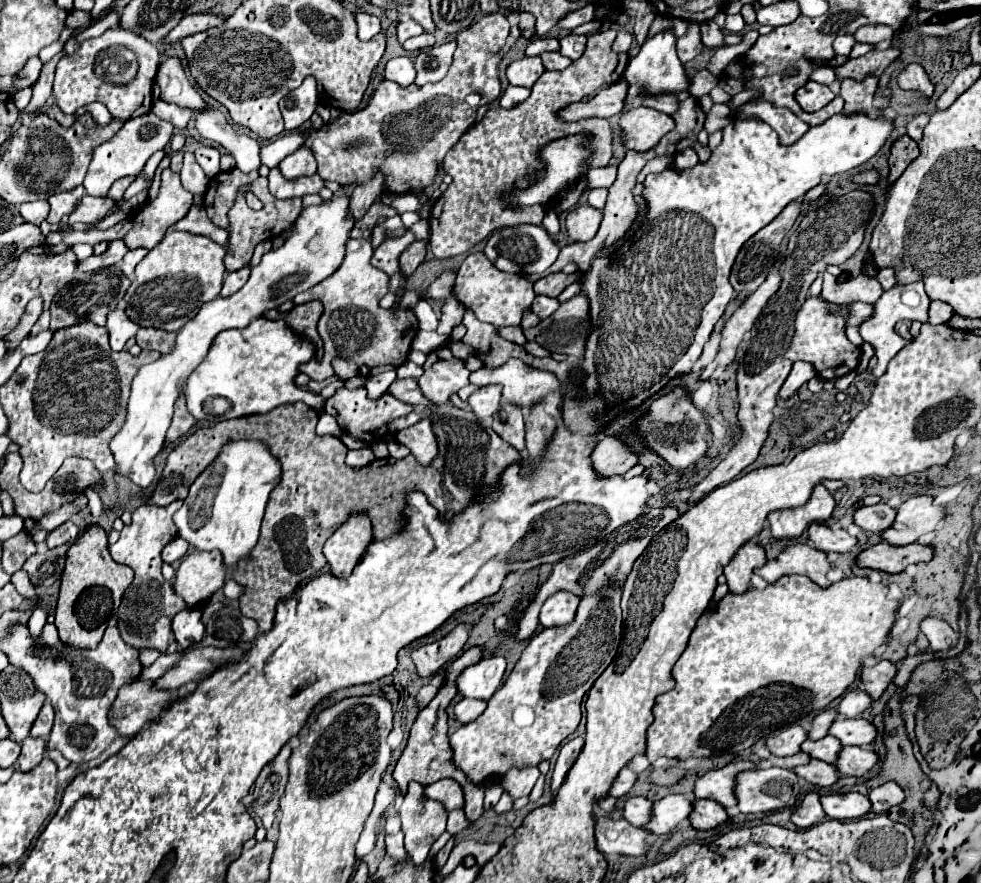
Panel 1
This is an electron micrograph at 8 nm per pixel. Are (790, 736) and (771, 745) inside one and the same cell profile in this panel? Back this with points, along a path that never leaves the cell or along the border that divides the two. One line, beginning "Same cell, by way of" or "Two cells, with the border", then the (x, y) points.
Same cell, by way of (780, 736)

